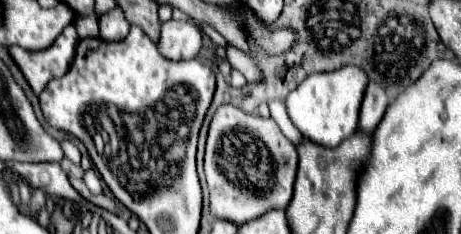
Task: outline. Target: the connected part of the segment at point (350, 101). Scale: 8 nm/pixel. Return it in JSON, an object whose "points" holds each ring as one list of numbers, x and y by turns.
{"points":[[340,68,334,72,310,74,294,92,286,98,286,110,292,118,294,126,302,132,302,136,310,138,320,146,334,148,344,138,354,134,358,126,358,108,362,104,362,96,366,92,366,72,362,68]]}

